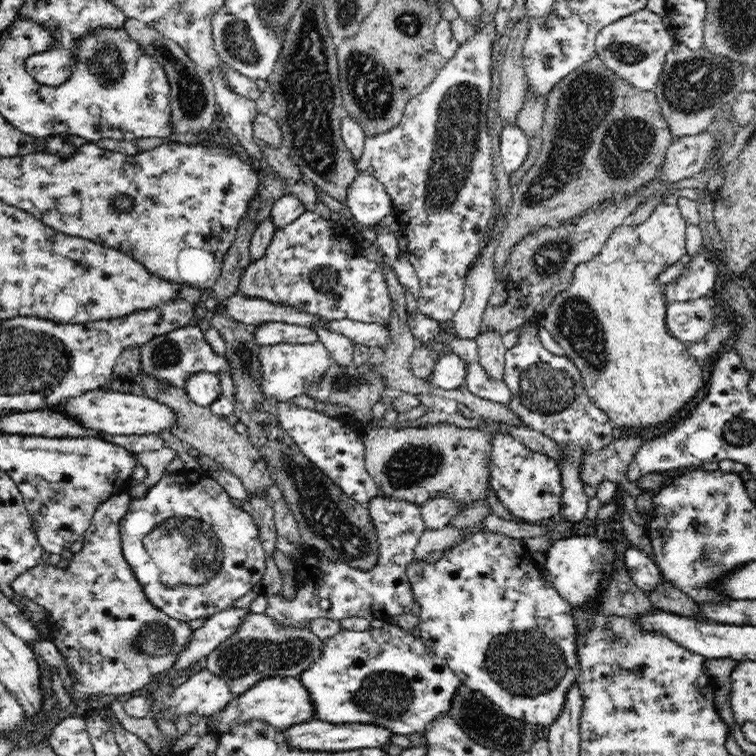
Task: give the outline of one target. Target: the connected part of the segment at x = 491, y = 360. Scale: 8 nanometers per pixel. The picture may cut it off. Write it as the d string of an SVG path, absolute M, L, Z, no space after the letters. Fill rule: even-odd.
M498 331L482 332L476 338L480 365L494 379L503 381L506 347Z

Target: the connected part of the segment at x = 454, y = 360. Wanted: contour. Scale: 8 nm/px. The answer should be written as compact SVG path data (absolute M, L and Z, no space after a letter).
M452 351L438 358L427 381L432 386L438 386L444 390L456 390L466 386L465 378L465 361Z

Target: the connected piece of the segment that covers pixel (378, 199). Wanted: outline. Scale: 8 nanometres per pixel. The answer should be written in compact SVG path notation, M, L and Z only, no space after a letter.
M360 172L351 182L345 205L350 210L355 227L370 228L382 218L394 213L386 187L372 174Z

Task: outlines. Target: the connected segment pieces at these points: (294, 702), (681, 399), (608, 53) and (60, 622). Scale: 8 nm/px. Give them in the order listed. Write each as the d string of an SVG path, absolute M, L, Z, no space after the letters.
M268 677L264 681L258 681L256 685L248 689L241 696L233 697L221 712L214 714L208 720L209 733L221 735L230 730L234 722L250 722L251 719L261 719L284 730L292 725L300 725L303 722L312 721L317 718L317 711L314 710L313 699L310 698L306 688L299 678L296 677Z
M662 201L650 217L635 227L620 225L610 234L601 253L592 261L578 265L574 282L549 304L539 326L550 332L552 338L564 349L582 373L582 386L586 396L618 428L644 430L658 428L668 422L684 404L688 404L700 388L704 388L702 366L688 352L688 344L674 338L666 327L664 291L657 284L657 277L675 262L686 258L686 221L676 202Z
M644 9L606 26L598 32L595 44L595 54L612 73L641 92L652 92L662 75L666 54L676 42L670 37L670 25L667 18Z
M124 493L110 497L98 506L90 527L83 534L82 550L69 560L67 567L60 569L49 563L41 563L22 572L11 582L16 594L46 609L50 640L62 654L68 668L73 670L75 677L71 697L80 702L106 694L125 698L147 688L157 674L164 673L176 664L193 633L188 623L170 618L146 598L141 583L124 559L121 522L129 513L130 502L131 497Z

